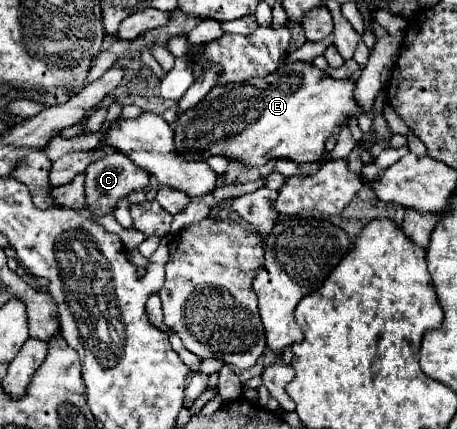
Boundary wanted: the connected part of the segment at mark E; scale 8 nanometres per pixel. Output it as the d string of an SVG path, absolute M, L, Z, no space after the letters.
M307 62L283 64L277 72L265 78L253 78L241 84L225 84L215 86L201 100L201 104L189 108L177 116L171 124L175 130L175 148L177 152L191 154L197 152L201 158L209 156L225 156L229 160L237 160L239 164L253 168L267 164L269 160L291 160L295 164L315 162L323 154L323 144L327 136L339 136L343 128L343 120L347 114L359 116L361 110L353 100L355 82L351 80L331 80L323 70Z

